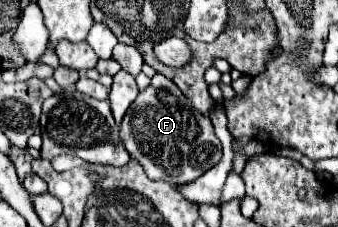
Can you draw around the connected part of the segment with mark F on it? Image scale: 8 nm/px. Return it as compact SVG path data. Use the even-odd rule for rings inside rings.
M159 73L151 79L151 85L145 91L141 91L133 101L133 105L127 109L121 121L121 139L129 155L135 157L145 167L145 173L151 179L165 179L173 187L195 181L199 175L215 167L221 159L221 141L213 131L211 119L199 113L171 79Z

